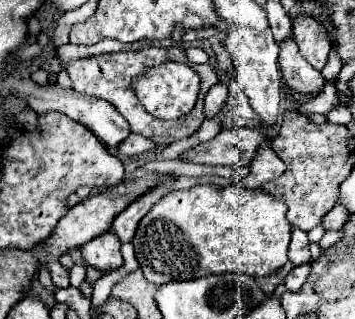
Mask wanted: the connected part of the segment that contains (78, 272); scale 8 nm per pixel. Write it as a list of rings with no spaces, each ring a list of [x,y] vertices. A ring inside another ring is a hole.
[[[74,264],[73,267],[68,270],[68,273],[70,276],[70,284],[74,287],[80,287],[86,278],[86,269],[83,265]]]

